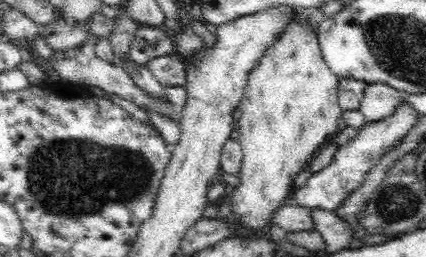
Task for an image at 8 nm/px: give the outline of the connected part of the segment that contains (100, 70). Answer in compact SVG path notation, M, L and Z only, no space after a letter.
M89 37L83 43L83 46L80 46L76 49L65 49L65 50L54 50L50 55L49 64L53 66L53 70L57 72L57 76L60 78L60 82L66 84L78 84L84 83L88 86L93 86L95 88L101 88L109 94L113 94L133 102L136 106L143 107L147 111L153 110L162 116L167 116L171 120L175 120L178 124L180 119L180 114L182 111L181 106L175 106L171 102L162 103L161 105L155 105L149 97L145 97L139 88L134 84L133 79L129 76L129 73L125 68L121 67L116 63L108 63L104 60L101 60L94 51L95 41L93 37Z

